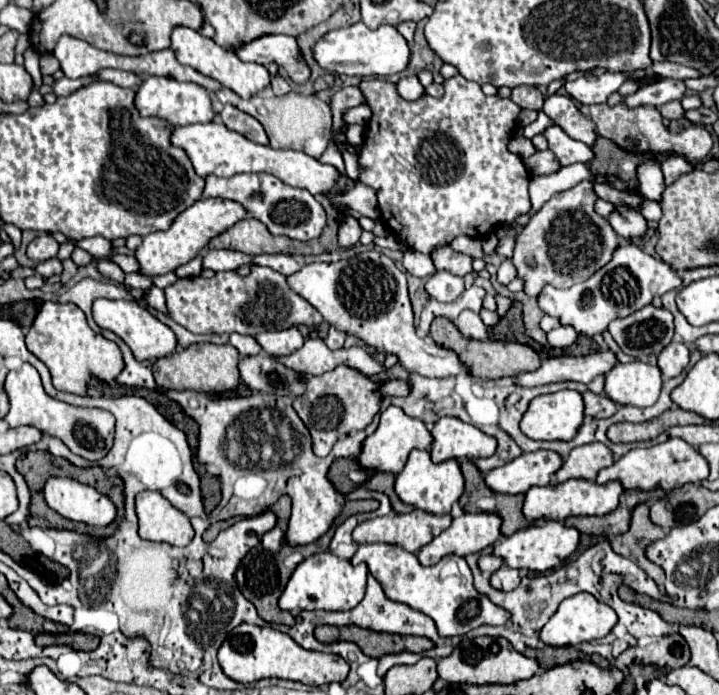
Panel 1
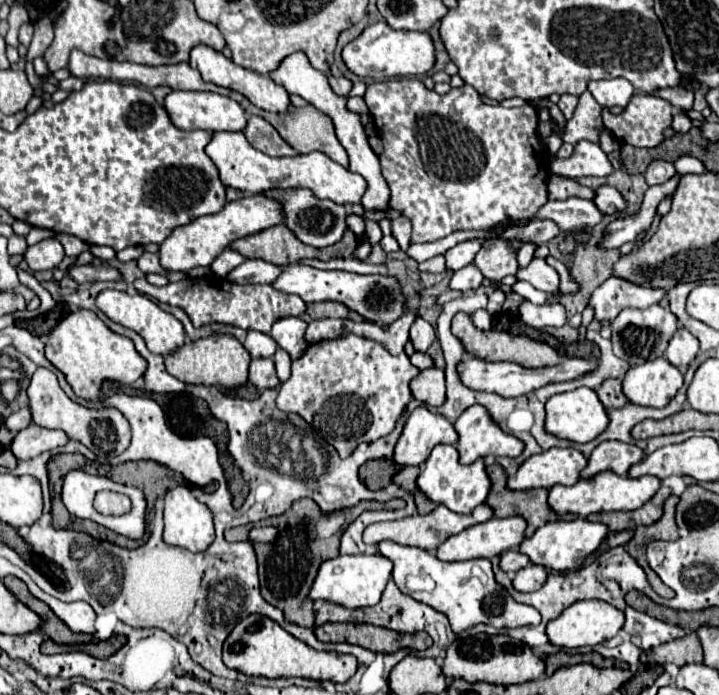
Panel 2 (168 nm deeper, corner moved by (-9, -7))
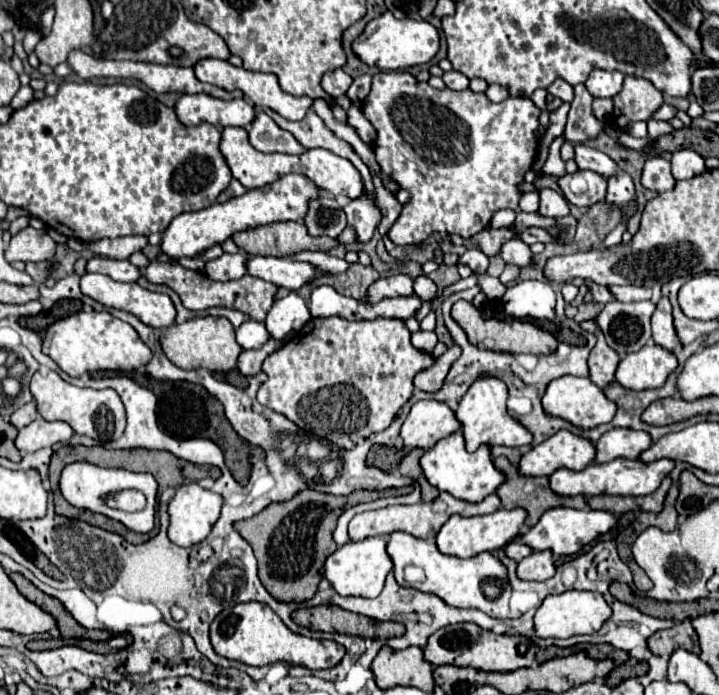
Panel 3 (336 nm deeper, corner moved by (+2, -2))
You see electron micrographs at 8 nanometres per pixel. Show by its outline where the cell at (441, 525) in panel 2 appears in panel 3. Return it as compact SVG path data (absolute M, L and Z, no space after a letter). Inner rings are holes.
M442 492L436 500L432 502L418 502L412 506L388 506L388 508L380 508L380 510L372 510L372 512L362 512L358 516L354 516L350 520L350 540L358 542L370 536L386 536L392 532L406 532L412 534L414 538L424 538L424 540L434 540L440 526L452 516L452 514L460 514L460 516L482 516L482 514L490 514L496 512L500 508L500 498L496 494L490 494L488 498L484 498L478 504L470 504L464 500L456 500L450 494Z

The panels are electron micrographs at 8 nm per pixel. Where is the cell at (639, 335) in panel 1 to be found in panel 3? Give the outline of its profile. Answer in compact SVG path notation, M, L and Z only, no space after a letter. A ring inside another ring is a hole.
M608 302L598 314L596 324L600 326L608 346L620 356L630 354L646 346L650 340L650 318L656 310L656 304L646 302Z

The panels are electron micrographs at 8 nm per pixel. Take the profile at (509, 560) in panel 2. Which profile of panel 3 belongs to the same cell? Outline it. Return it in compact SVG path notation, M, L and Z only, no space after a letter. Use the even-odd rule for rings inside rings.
M512 540L512 542L506 546L506 556L512 558L514 562L520 562L522 558L526 558L526 556L530 556L530 554L532 554L532 548L528 548L526 544L522 544L522 542L518 542L518 540Z

